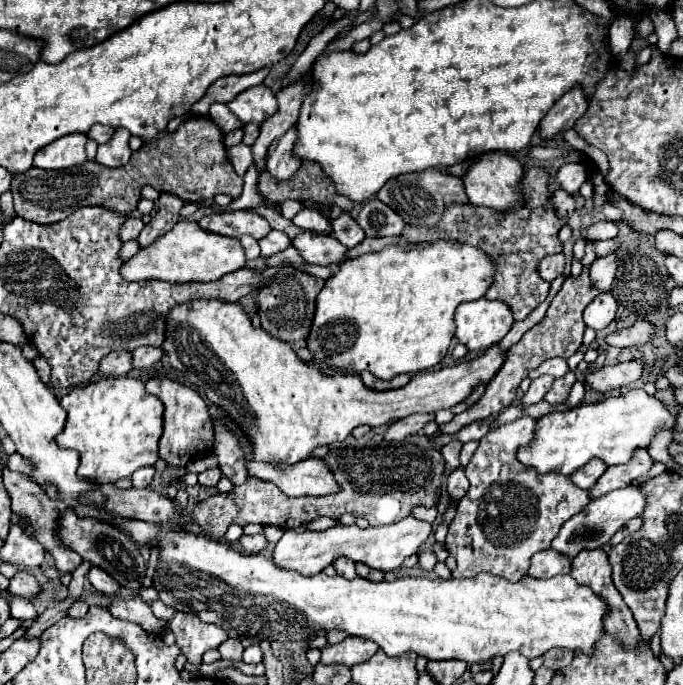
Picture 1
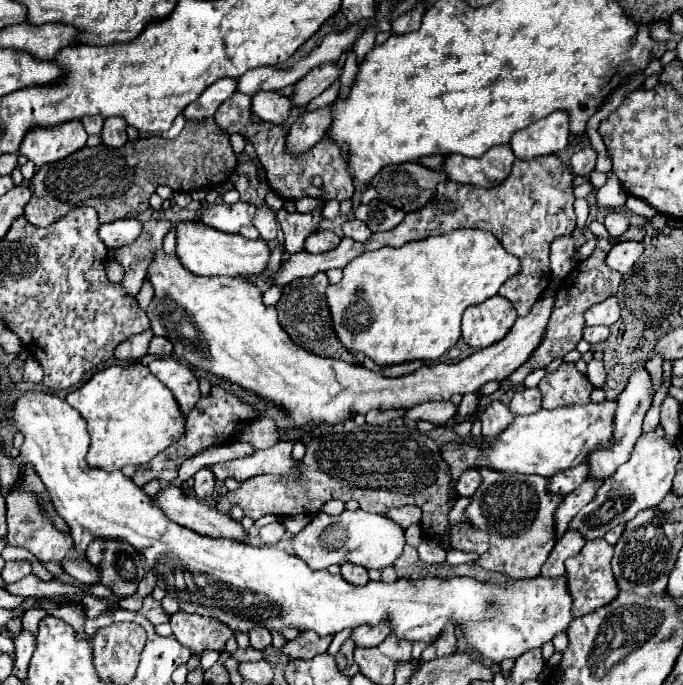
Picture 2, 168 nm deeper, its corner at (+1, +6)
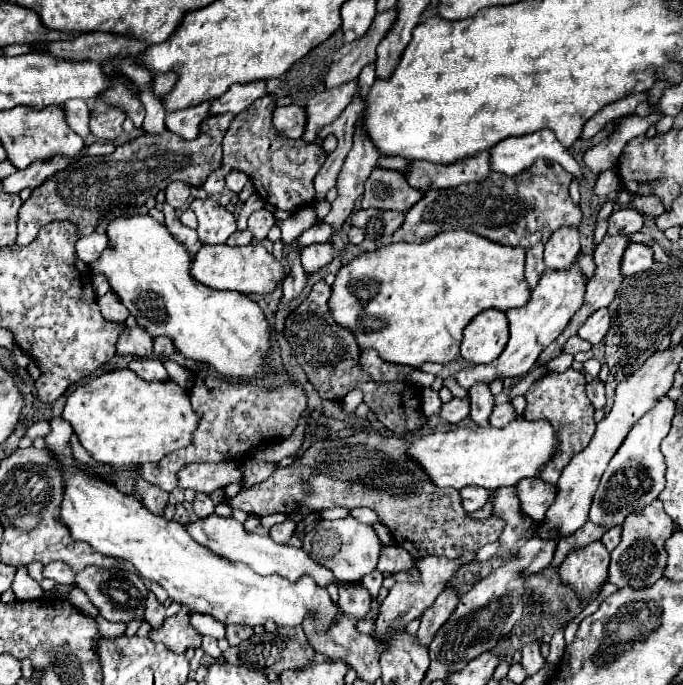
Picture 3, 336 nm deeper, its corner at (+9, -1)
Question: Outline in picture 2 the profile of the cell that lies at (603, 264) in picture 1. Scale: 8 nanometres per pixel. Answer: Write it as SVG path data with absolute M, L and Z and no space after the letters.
M619 242L607 254L607 266L621 272L621 274L625 274L633 268L633 264L639 260L643 250L645 248L643 248L641 242Z

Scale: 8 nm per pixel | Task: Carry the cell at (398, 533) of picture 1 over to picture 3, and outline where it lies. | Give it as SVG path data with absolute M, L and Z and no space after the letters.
M347 515L345 519L337 519L337 521L321 519L311 531L303 535L301 547L311 555L313 561L333 571L337 581L361 581L365 575L375 571L383 543L379 541L371 525L363 525L355 517Z

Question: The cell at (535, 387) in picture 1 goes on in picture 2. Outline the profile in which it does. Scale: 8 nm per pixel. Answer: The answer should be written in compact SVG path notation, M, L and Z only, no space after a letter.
M523 388L509 402L509 410L513 414L533 414L541 408L541 394L537 388Z

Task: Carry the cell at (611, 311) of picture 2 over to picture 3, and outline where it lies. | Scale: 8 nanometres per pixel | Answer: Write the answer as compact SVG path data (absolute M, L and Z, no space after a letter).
M603 307L603 309L595 311L595 313L581 325L579 337L583 337L583 339L587 339L589 343L597 345L597 343L605 337L607 329L609 329L609 313L607 313L607 309Z

